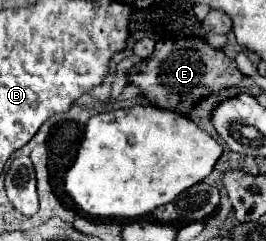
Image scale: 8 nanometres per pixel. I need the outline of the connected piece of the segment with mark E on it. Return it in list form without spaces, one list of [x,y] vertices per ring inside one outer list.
[[[184,38],[184,40],[160,40],[158,50],[146,58],[144,64],[128,76],[128,80],[144,90],[154,106],[186,114],[198,100],[210,94],[210,90],[230,88],[242,80],[236,62],[224,56],[222,50],[212,48],[204,40]]]

